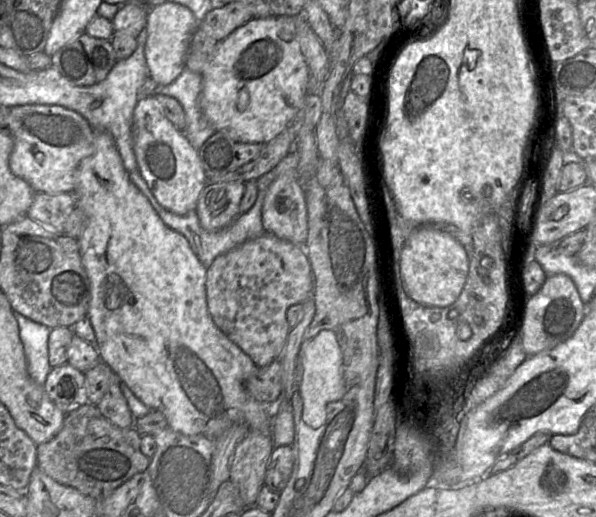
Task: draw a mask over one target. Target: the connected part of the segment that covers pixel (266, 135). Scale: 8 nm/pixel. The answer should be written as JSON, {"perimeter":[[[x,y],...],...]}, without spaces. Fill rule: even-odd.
{"perimeter":[[[294,16],[252,18],[218,42],[213,58],[202,73],[200,107],[215,131],[227,131],[241,143],[267,144],[278,136],[303,107],[310,90],[310,70],[301,51]]]}

